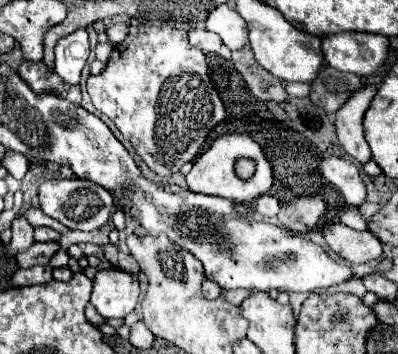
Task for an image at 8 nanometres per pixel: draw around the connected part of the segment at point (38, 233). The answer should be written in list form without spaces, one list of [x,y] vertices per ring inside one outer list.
[[[35,228],[35,240],[37,242],[59,242],[61,234],[51,228]]]

